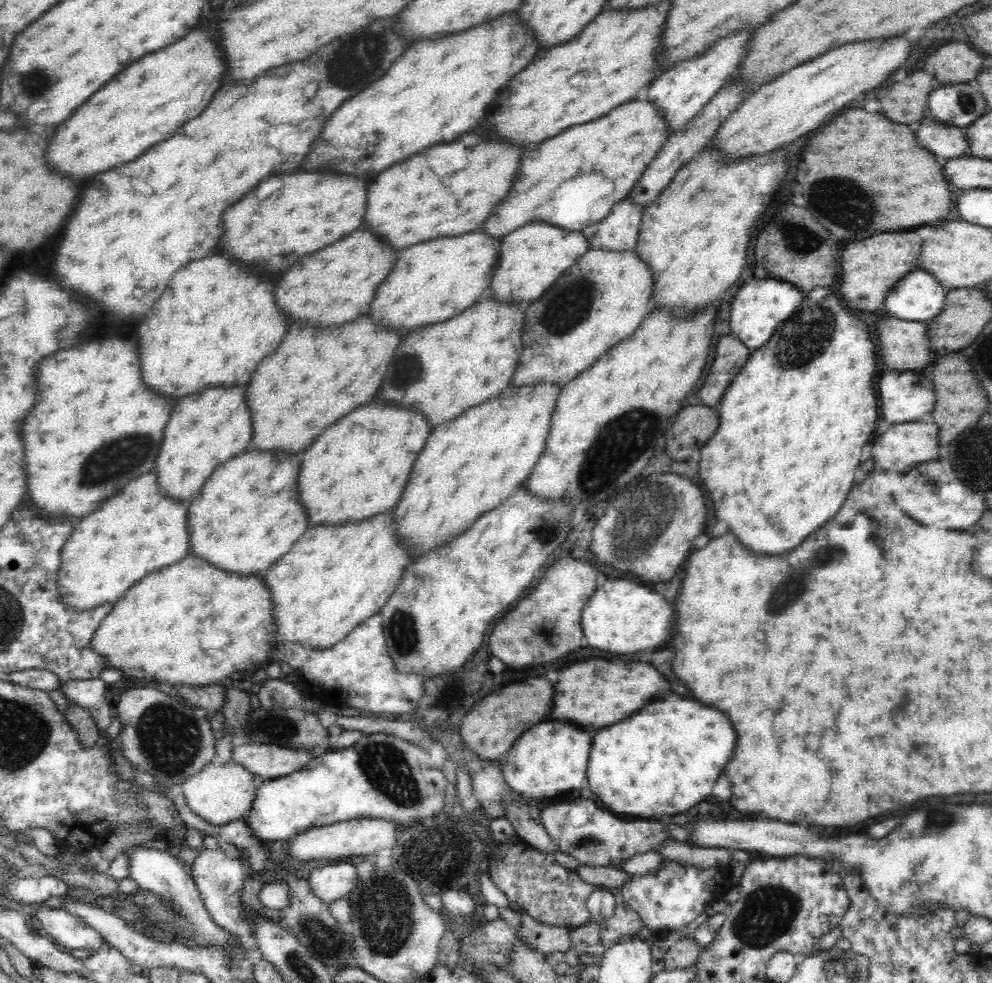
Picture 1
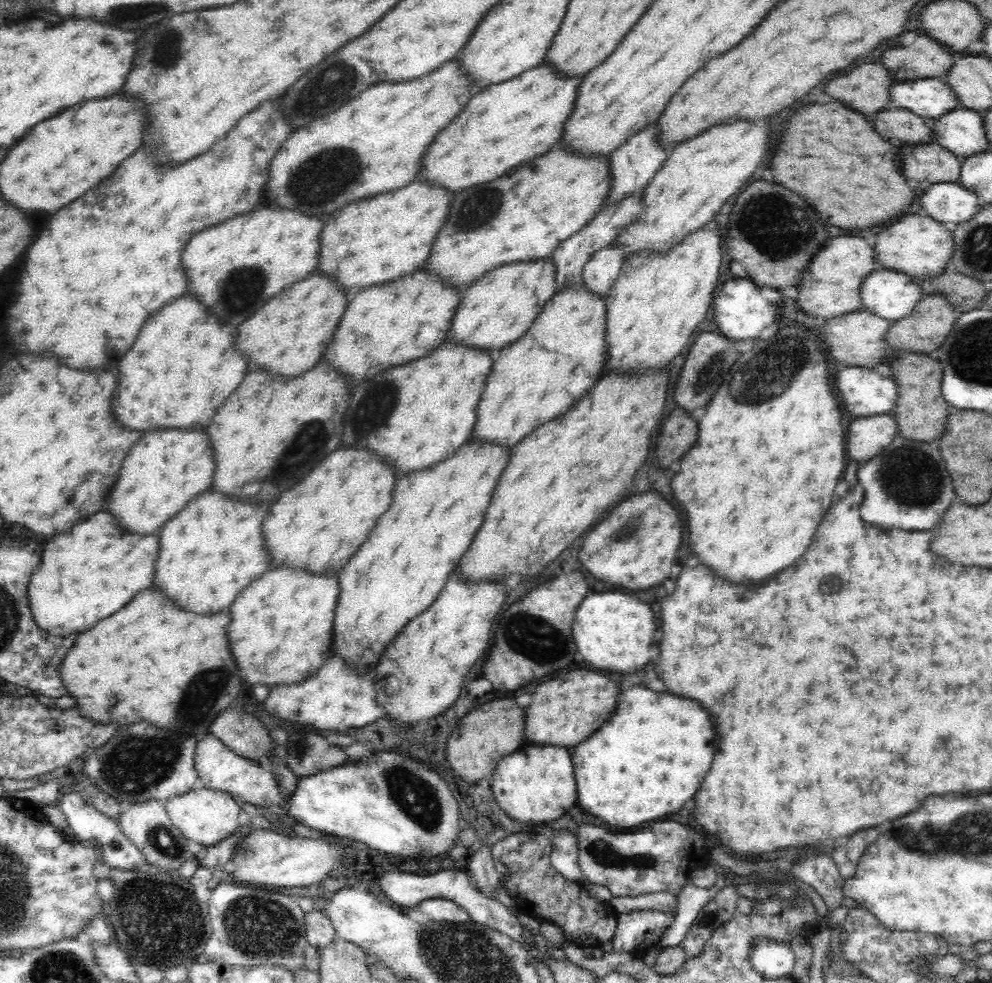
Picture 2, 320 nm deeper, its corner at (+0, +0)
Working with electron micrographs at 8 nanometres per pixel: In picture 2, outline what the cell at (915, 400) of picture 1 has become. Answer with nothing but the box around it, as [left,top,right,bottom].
[834,366,898,417]

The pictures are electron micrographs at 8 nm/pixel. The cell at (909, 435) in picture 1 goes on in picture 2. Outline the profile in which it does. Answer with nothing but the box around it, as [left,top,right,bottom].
[848,414,898,464]

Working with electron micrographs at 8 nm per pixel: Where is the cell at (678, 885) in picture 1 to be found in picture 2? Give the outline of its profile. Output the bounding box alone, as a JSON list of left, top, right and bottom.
[611,910,674,954]

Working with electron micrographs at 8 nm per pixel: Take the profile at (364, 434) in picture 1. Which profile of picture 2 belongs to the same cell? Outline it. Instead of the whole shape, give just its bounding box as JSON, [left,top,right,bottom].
[262,450,397,575]

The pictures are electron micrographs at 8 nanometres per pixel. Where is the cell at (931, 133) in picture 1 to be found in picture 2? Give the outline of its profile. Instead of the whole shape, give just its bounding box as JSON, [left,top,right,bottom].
[874,105,932,144]

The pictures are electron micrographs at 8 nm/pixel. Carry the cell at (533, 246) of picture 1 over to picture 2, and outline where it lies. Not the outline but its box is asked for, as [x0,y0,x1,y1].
[446,256,556,360]

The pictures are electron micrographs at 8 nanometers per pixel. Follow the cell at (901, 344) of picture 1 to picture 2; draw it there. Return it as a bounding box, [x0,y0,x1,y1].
[815,309,891,369]

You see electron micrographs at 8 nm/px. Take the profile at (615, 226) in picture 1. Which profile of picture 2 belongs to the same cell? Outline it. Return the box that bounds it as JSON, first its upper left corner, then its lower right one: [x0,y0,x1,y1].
[581,245,624,298]

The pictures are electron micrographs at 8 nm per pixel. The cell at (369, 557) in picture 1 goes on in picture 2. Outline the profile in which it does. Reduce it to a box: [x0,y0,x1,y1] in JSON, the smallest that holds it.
[226,567,339,690]

